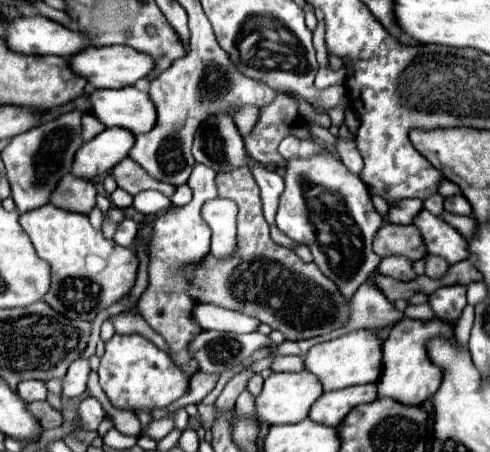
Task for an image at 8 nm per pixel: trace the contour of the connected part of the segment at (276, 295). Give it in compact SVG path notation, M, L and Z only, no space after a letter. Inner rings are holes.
M239 167L227 173L217 173L219 197L231 199L239 207L237 215L237 253L227 261L205 257L203 265L193 271L189 295L201 303L213 303L223 309L243 311L261 323L281 331L289 341L327 335L333 329L349 323L351 307L339 287L327 279L315 263L303 263L293 251L277 245L269 235L269 225L263 217L259 187L249 167Z

